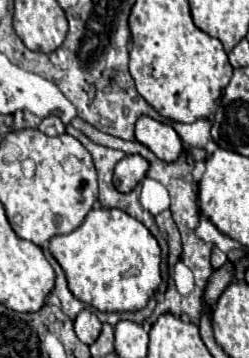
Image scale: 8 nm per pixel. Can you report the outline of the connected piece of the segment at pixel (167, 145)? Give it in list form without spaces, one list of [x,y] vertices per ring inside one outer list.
[[[141,116],[135,126],[135,138],[137,142],[145,144],[157,158],[169,162],[177,160],[177,156],[183,150],[183,142],[177,136],[177,132],[163,122],[157,122],[149,116]]]

